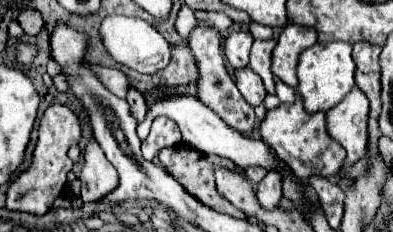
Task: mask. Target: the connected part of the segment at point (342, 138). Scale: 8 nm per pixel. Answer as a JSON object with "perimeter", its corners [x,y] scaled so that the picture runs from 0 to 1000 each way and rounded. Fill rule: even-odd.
{"perimeter":[[[901,371],[896,397],[885,397],[885,414],[875,414],[865,448],[855,448],[855,466],[830,483],[835,578],[885,655],[860,750],[860,802],[875,828],[891,819],[896,793],[906,793],[901,767],[880,759],[880,741],[906,707],[906,690],[916,690],[936,655],[936,483],[936,422],[926,414],[926,397],[916,397],[911,371]]]}

